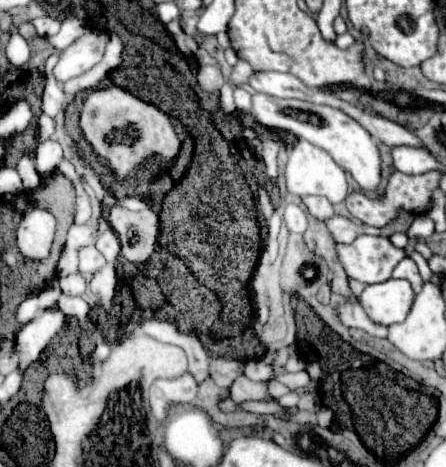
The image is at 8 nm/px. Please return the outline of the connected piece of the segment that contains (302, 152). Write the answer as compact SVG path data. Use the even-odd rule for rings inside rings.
M298 141L290 149L288 163L286 163L286 187L290 195L296 195L300 199L306 195L320 195L326 197L330 203L340 203L348 195L348 181L344 169L340 169L340 165L336 165L336 161L332 161L332 157L324 153L324 149L308 141Z

